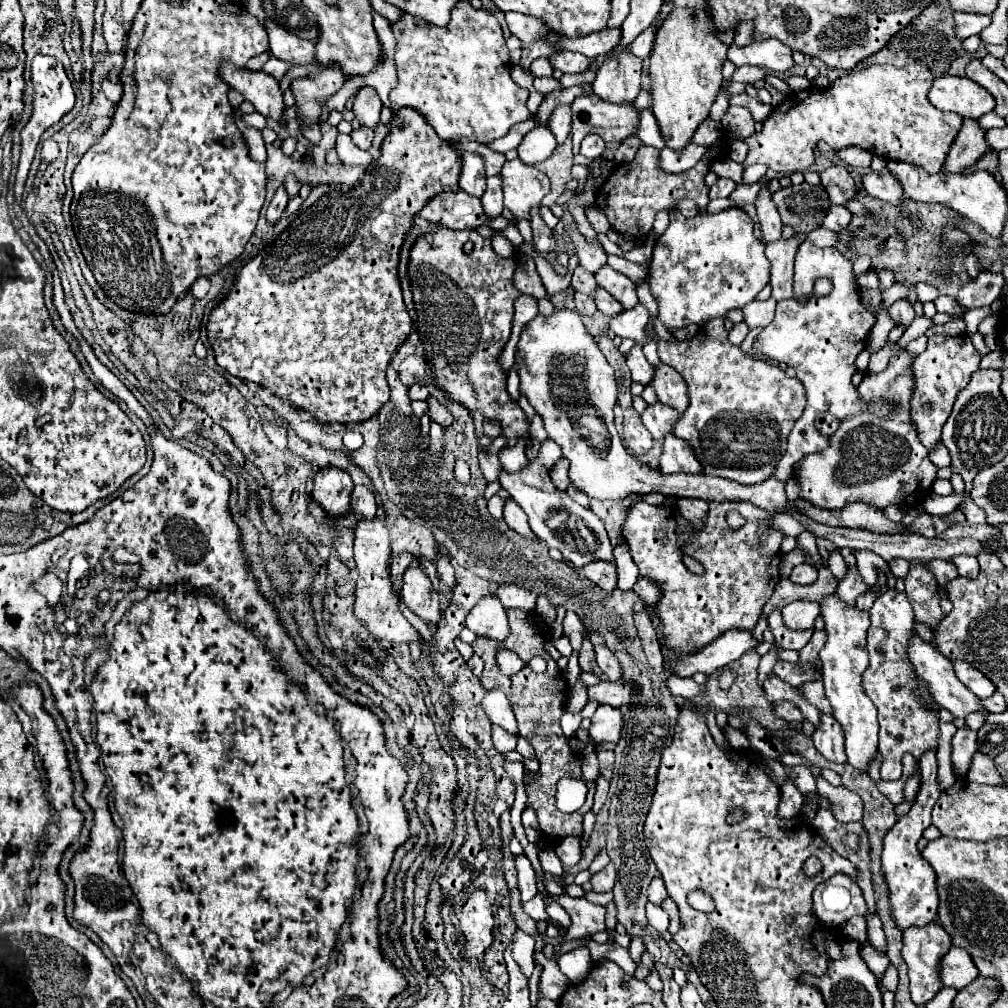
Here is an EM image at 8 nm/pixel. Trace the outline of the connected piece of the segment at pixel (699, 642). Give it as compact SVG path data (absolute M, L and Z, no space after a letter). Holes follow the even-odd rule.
M638 502L630 508L624 536L640 574L656 580L664 592L656 606L660 618L658 630L662 644L672 656L696 652L726 630L744 630L750 628L748 624L758 622L764 602L780 580L778 564L784 534L768 524L774 516L774 512L766 512L750 502L708 502L706 522L692 528L676 504L652 506ZM730 510L738 510L746 518L744 528L728 528L726 514ZM682 554L702 562L706 572L702 576L690 574L682 562Z

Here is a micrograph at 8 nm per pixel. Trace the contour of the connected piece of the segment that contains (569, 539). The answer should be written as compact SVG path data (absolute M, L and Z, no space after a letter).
M544 440L538 456L528 460L524 470L516 474L502 470L498 482L526 512L528 524L532 532L540 538L540 542L544 542L548 548L558 548L564 554L564 558L570 560L576 568L582 568L592 560L614 560L608 534L604 532L604 524L600 524L598 516L592 514L588 508L580 506L578 502L574 502L564 490L554 486L550 470L560 458L562 458L562 448L552 440Z

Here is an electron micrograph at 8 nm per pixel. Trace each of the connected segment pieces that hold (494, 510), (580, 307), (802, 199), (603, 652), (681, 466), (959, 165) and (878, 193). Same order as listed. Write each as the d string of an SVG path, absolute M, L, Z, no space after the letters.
M497 495L488 501L488 510L494 520L503 520L504 500Z
M576 292L574 294L574 302L576 302L576 310L582 314L582 316L592 316L596 312L596 304L592 298L588 298L586 294L580 294Z
M802 182L800 186L788 186L774 192L774 202L778 206L778 212L782 216L782 224L790 224L794 232L812 232L818 228L830 208L830 198L822 186L812 186L808 182Z
M596 646L596 662L598 662L600 670L602 670L610 680L622 678L620 662L618 662L618 658L616 658L606 646Z
M666 432L662 456L660 456L660 472L664 474L676 474L676 472L700 474L702 466L696 460L694 450L686 440L678 438L674 432Z
M964 118L942 172L960 172L972 166L988 150L990 146L986 142L986 130L978 124L978 120Z
M882 172L882 174L864 174L862 176L864 190L880 200L884 200L890 206L902 206L906 202L906 194L902 184L892 172Z

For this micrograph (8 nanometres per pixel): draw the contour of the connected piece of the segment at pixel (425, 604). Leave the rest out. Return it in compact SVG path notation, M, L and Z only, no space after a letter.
M410 564L404 572L404 584L400 590L400 598L404 600L404 604L418 614L420 618L424 618L426 624L436 626L438 620L442 618L442 608L440 608L440 596L438 592L432 588L430 578L426 576L424 568L418 564Z

